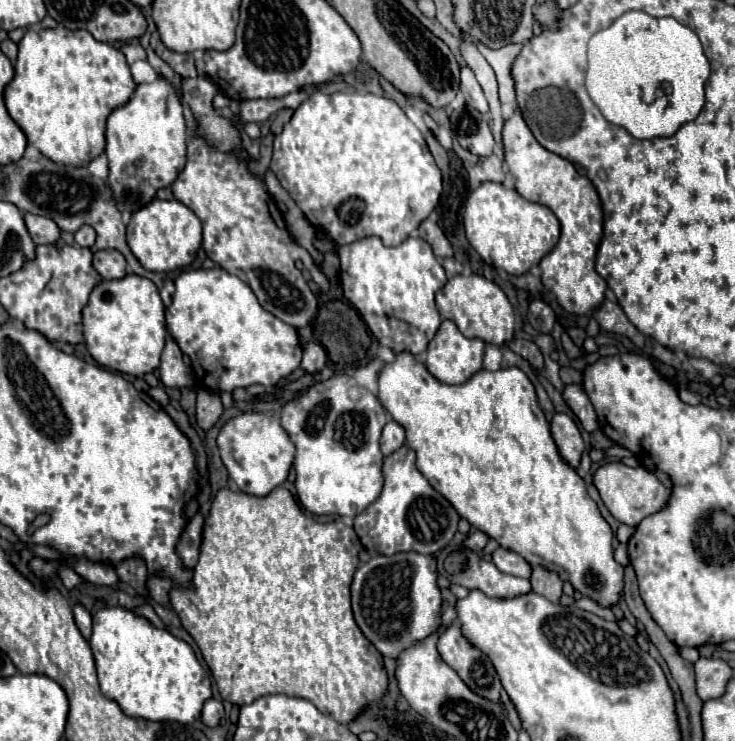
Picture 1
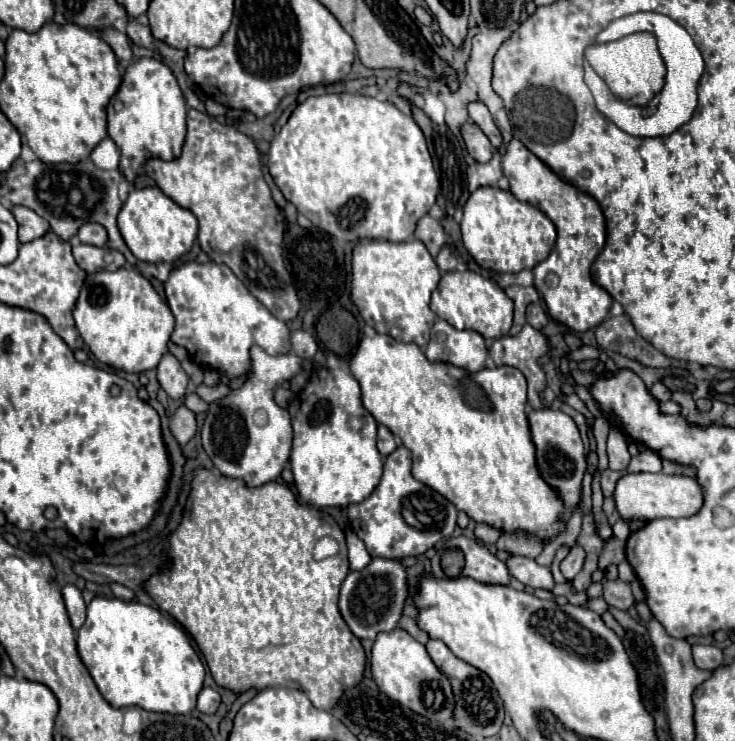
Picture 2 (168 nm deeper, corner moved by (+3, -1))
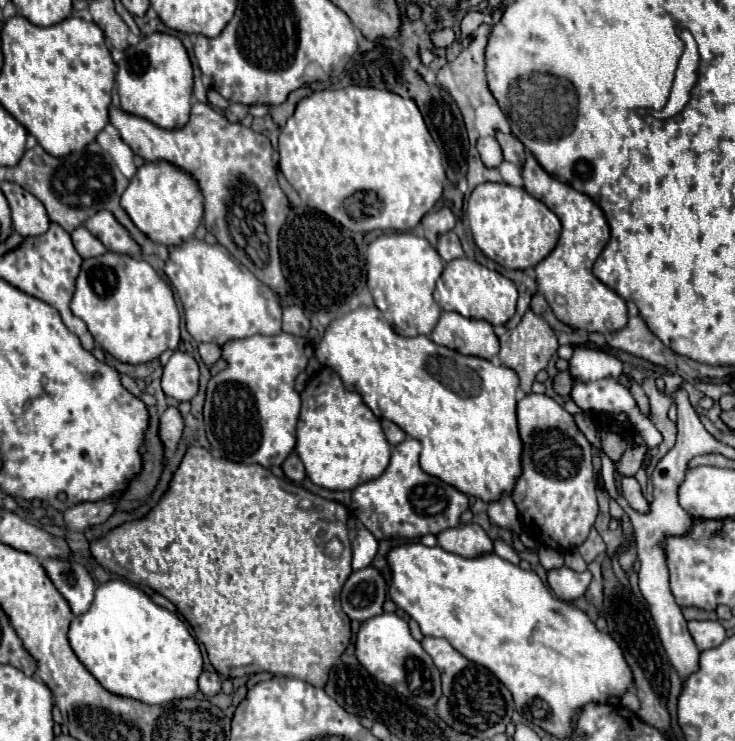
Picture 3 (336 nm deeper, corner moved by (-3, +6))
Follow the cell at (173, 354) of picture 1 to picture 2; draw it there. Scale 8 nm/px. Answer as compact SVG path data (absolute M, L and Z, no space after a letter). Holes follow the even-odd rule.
M168 352L164 354L164 358L158 364L158 382L162 386L162 390L172 398L172 400L180 400L184 398L186 392L186 384L188 384L188 376L182 370L180 362Z

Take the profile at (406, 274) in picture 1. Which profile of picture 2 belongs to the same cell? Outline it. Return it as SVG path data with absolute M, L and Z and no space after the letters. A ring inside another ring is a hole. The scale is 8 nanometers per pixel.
M362 240L354 248L352 256L352 300L358 306L366 324L378 332L388 332L402 342L414 342L420 348L430 340L430 328L436 322L436 314L430 310L430 294L440 282L440 272L426 246L420 240L408 242L386 242L386 240Z

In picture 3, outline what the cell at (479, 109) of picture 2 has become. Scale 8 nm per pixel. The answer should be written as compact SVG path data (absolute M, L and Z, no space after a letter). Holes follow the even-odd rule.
M496 131L496 141L500 143L502 151L504 151L504 159L522 167L524 163L524 155L526 155L526 149L524 145L514 137L514 135L504 135L500 131Z

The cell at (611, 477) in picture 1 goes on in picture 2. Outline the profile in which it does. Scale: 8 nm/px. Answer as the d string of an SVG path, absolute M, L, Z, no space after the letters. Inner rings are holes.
M628 474L618 480L614 492L616 508L622 520L656 520L656 518L686 518L702 508L702 486L690 476L668 474Z

